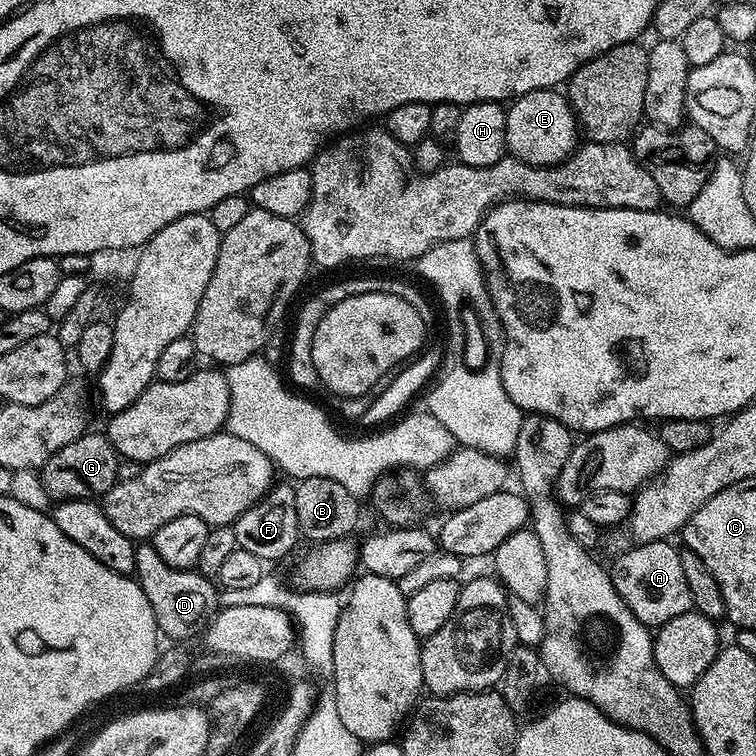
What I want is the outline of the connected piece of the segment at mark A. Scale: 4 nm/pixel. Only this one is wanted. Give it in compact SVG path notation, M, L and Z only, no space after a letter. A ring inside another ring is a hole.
M667 539L649 544L636 544L628 548L610 564L612 585L616 593L630 606L630 614L649 629L661 628L670 618L693 611L690 586L686 586L686 573L682 570L681 549L668 544Z

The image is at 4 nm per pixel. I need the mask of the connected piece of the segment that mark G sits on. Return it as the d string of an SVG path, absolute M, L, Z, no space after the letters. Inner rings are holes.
M85 431L83 436L74 438L62 450L58 450L44 463L44 488L50 495L61 500L96 500L103 498L118 482L122 472L122 458L114 450L103 431Z

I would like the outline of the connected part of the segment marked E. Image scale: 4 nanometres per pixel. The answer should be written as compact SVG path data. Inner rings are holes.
M543 88L527 92L524 96L517 96L511 101L510 114L506 118L506 142L508 152L516 159L526 162L530 166L550 166L560 164L566 157L572 155L578 147L578 125L576 116L568 104L568 97L556 88Z

